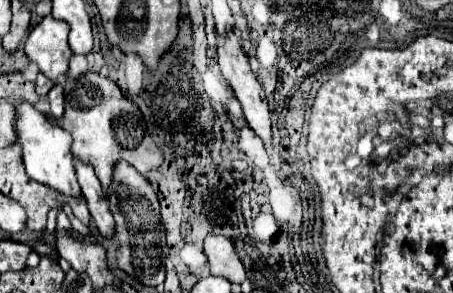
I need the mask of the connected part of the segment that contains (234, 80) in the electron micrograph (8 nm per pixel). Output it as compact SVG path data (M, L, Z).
M234 30L228 32L226 36L216 34L216 46L218 46L220 72L222 72L222 76L226 78L226 82L232 86L232 92L234 92L234 96L238 98L238 102L242 104L242 110L244 110L244 116L246 116L250 128L252 128L264 142L272 142L272 130L266 130L266 128L272 128L272 122L270 122L270 110L268 110L268 104L266 104L264 88L262 88L262 84L258 82L258 78L254 76L254 72L250 70L248 56L246 56L246 52L244 52L242 46L240 46L240 38L234 34Z

